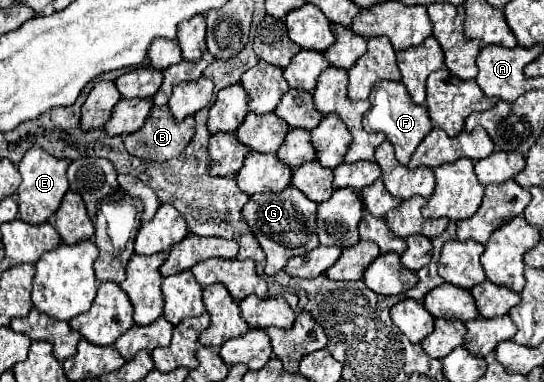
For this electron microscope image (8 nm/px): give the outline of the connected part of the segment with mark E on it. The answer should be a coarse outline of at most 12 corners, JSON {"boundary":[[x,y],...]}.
{"boundary":[[39,145],[19,161],[19,219],[47,223],[69,189],[67,159]]}

